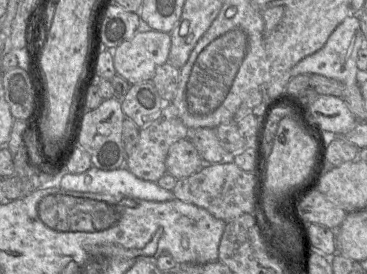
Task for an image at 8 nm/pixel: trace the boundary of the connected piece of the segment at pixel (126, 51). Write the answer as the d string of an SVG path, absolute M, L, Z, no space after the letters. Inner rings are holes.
M143 27L133 38L123 42L112 50L116 73L126 79L131 85L152 82L156 68L168 61L170 47L170 33Z

